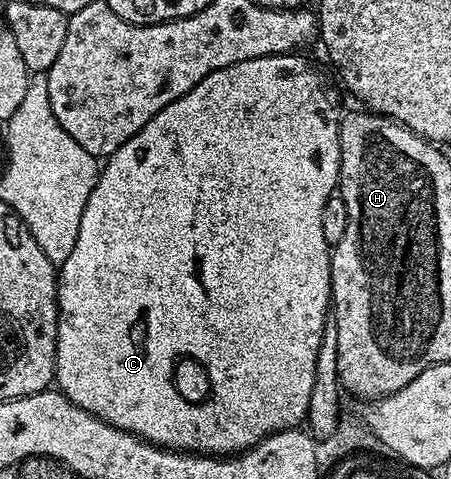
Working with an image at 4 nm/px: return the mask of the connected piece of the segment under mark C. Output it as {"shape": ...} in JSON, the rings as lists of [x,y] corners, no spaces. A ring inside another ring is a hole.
{"shape":[[[282,54],[280,56],[264,56],[263,58],[251,58],[243,62],[235,62],[226,68],[215,70],[201,79],[187,94],[183,94],[175,102],[171,102],[159,114],[143,126],[119,150],[115,150],[104,161],[100,169],[95,190],[91,190],[91,198],[87,198],[87,206],[83,210],[83,222],[79,222],[79,238],[75,238],[75,247],[67,257],[67,262],[59,265],[57,274],[57,353],[55,354],[56,391],[61,392],[75,406],[87,410],[95,418],[107,422],[124,432],[131,432],[134,436],[141,437],[159,448],[174,452],[191,452],[203,456],[231,456],[239,452],[245,452],[254,448],[256,444],[264,440],[270,432],[281,432],[285,428],[298,427],[306,419],[308,414],[308,402],[311,399],[311,388],[315,383],[316,354],[323,338],[324,326],[331,316],[331,245],[323,236],[323,208],[329,196],[334,195],[341,178],[341,117],[337,112],[337,104],[333,101],[333,92],[325,85],[325,80],[301,57],[301,54]],[[197,371],[197,396],[189,392],[189,384],[181,380],[184,372]]]}

